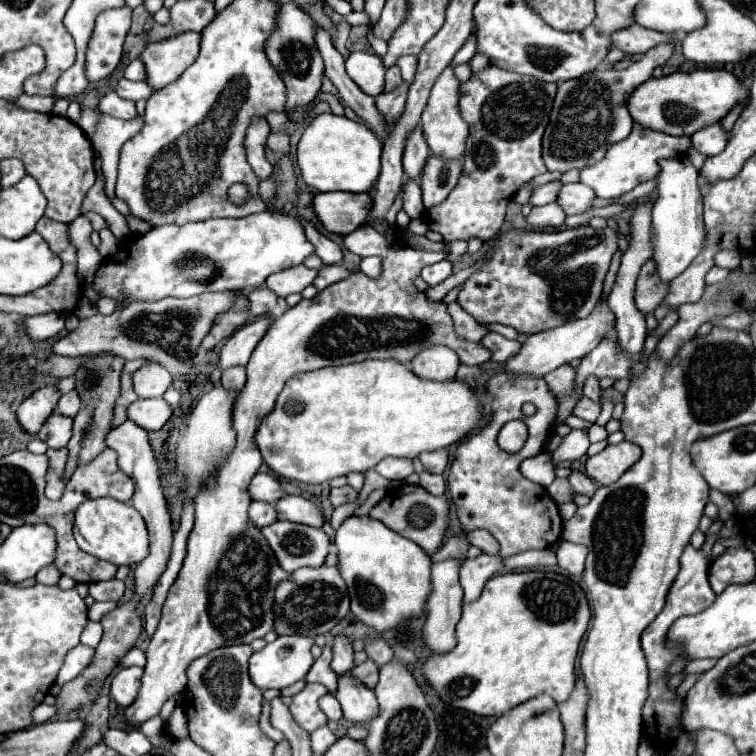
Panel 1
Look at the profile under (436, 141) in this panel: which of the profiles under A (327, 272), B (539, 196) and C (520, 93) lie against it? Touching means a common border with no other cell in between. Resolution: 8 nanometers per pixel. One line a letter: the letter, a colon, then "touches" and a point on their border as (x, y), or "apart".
A: apart
B: apart
C: touches (463, 119)

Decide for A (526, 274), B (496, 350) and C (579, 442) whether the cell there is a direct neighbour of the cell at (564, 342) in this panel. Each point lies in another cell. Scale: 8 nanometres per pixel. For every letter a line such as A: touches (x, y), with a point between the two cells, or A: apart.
A: touches (567, 322)
B: touches (513, 354)
C: apart

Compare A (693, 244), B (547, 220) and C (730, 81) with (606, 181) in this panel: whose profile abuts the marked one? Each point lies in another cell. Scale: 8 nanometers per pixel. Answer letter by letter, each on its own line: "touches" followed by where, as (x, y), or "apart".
A: touches (666, 157)
B: apart
C: touches (660, 131)

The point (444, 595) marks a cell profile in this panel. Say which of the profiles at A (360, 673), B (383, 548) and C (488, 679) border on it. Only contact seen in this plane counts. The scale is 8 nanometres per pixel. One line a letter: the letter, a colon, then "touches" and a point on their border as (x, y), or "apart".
A: apart
B: touches (431, 588)
C: touches (455, 634)

